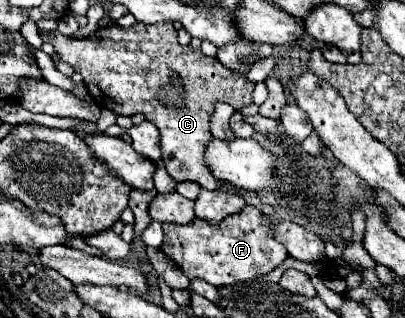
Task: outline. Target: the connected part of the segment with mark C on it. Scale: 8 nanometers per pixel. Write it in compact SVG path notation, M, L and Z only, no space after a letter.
M135 22L129 28L123 28L119 24L111 24L105 28L99 28L87 38L77 38L69 40L61 32L39 32L45 42L51 42L55 46L55 52L59 58L67 64L71 64L81 76L83 82L93 96L95 104L101 108L109 108L115 114L121 116L133 116L137 112L145 114L145 120L153 122L159 132L161 132L161 154L163 154L163 164L171 178L177 182L191 180L201 184L205 190L225 190L225 192L241 192L233 184L225 180L217 180L209 166L205 164L205 148L209 140L213 140L213 134L209 130L209 120L215 110L217 102L225 102L233 106L235 110L241 110L249 106L251 94L255 84L249 82L245 76L235 74L233 70L225 68L217 58L205 56L201 50L193 50L191 46L181 46L177 42L177 32L173 24L161 22L161 24L141 24Z

